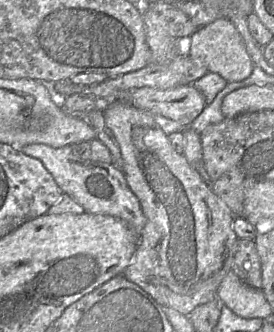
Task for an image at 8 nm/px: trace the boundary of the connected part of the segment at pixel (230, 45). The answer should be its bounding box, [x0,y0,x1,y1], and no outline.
[179,18,255,82]

